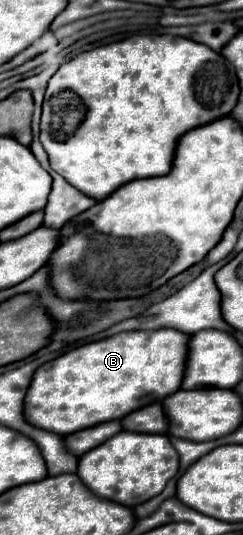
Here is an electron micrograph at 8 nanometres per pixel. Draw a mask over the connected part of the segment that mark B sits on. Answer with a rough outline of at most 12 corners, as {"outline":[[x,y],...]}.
{"outline":[[121,332],[35,370],[25,420],[59,436],[161,402],[187,336]]}

